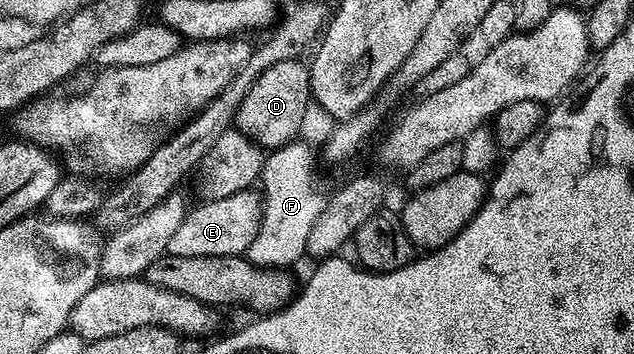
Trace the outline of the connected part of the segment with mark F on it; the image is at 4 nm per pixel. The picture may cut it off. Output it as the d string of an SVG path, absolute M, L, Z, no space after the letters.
M292 141L272 150L262 164L261 187L263 190L262 218L259 231L247 251L251 262L266 267L289 267L306 254L309 231L323 204L313 185L310 146Z

